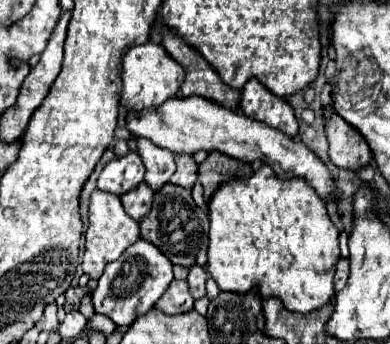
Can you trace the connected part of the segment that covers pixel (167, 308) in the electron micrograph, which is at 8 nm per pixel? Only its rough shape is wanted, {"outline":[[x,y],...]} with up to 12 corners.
{"outline":[[172,280],[156,302],[164,314],[192,310],[194,300],[184,280]]}

